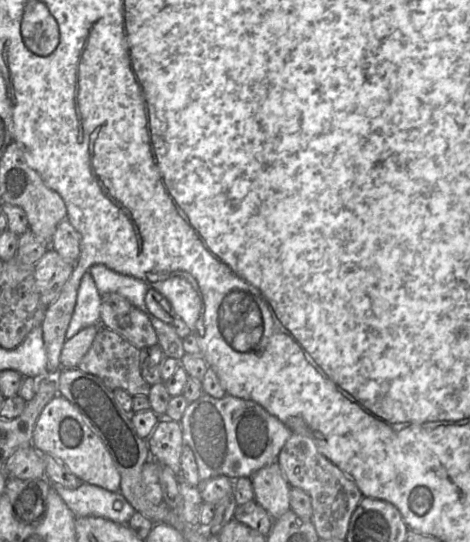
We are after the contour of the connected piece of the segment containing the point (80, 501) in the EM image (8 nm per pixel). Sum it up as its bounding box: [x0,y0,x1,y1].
[53,483,136,525]

